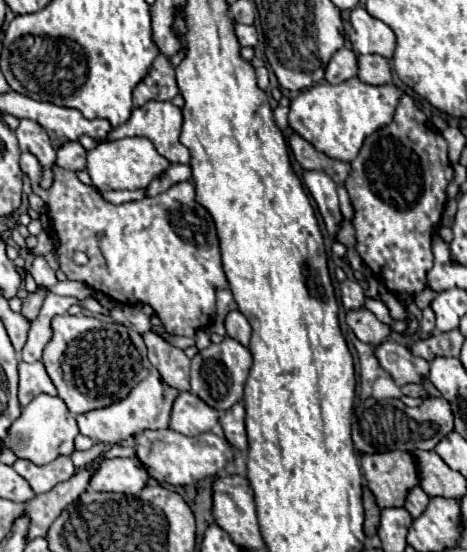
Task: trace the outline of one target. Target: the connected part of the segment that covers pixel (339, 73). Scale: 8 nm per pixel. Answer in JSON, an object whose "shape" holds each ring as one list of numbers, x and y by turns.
{"shape":[[341,48,333,54,333,58,329,60,327,68,325,68,325,80,329,84,339,84,345,82,349,78,357,76,357,56,353,50]]}

